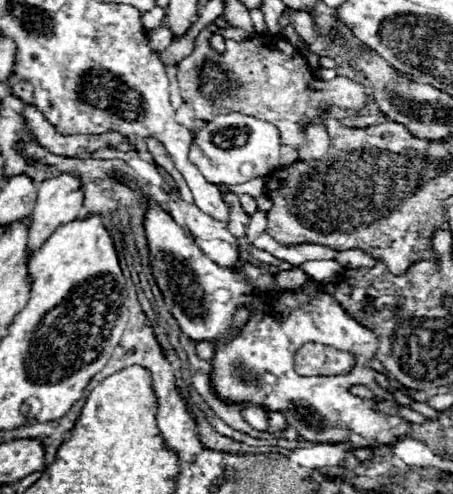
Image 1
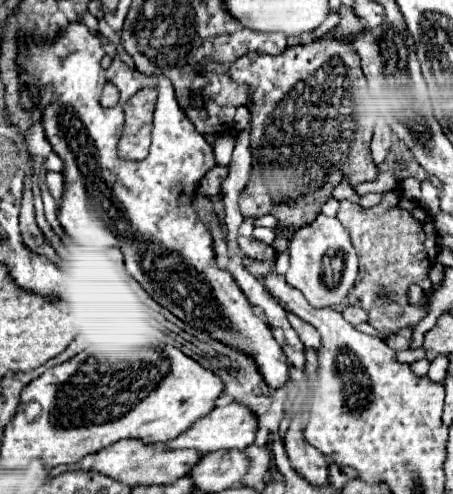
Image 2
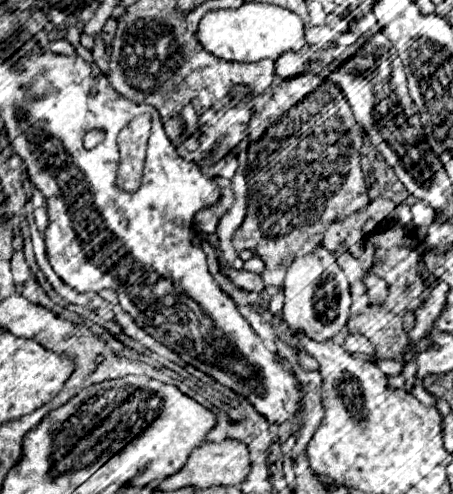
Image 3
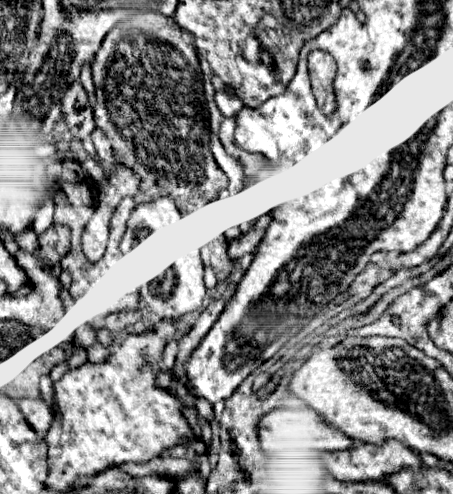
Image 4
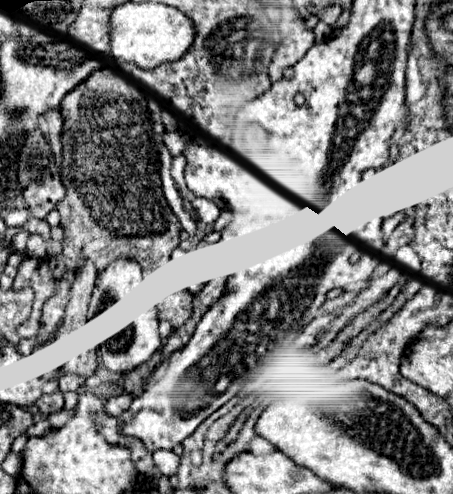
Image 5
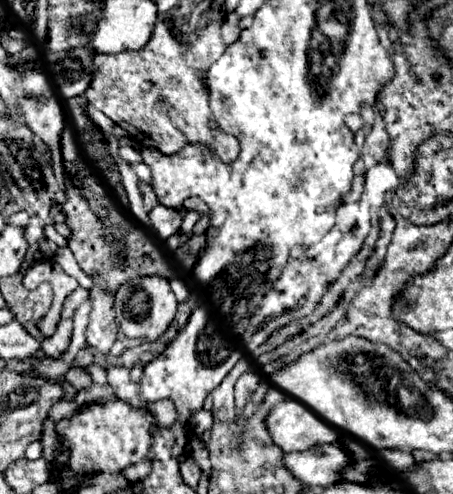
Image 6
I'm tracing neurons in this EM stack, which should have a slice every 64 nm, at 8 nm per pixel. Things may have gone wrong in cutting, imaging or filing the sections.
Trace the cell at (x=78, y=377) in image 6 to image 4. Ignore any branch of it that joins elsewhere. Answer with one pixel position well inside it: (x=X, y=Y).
(x=85, y=335)

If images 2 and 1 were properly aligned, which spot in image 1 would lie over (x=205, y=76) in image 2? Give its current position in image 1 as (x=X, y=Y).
(x=391, y=299)

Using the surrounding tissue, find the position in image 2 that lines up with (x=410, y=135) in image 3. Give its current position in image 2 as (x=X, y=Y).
(x=421, y=114)

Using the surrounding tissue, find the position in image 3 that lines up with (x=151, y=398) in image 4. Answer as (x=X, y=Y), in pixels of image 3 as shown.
(x=345, y=425)

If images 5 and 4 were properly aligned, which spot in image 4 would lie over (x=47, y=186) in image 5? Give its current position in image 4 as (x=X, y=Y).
(x=84, y=122)

